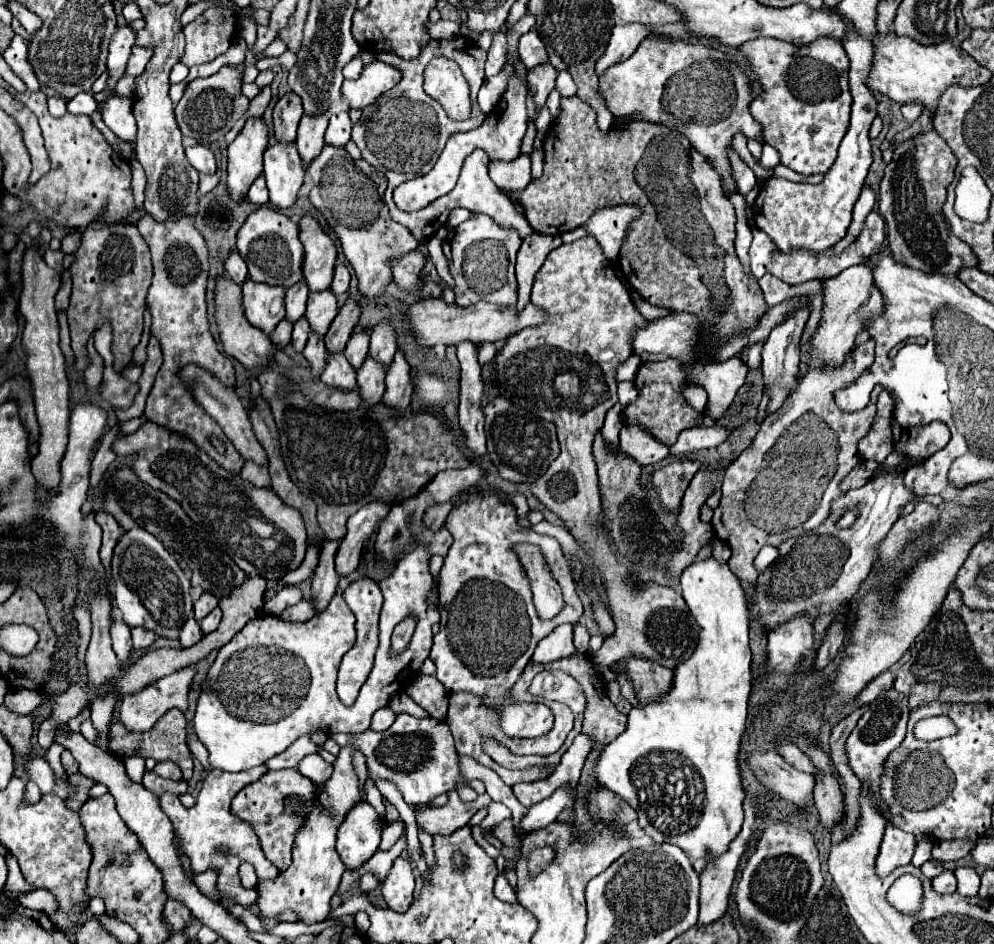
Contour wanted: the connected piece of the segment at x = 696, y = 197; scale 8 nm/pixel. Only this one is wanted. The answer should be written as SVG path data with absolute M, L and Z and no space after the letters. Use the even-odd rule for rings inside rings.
M561 97L561 113L547 131L543 151L543 177L531 181L525 191L513 193L535 233L563 235L583 227L583 223L587 223L583 221L585 215L591 217L603 207L637 205L641 215L627 227L629 231L619 251L619 265L629 285L637 289L645 301L673 311L695 313L709 339L709 351L713 349L717 335L729 335L729 331L737 331L737 327L745 331L745 327L753 327L753 323L757 323L755 319L765 313L767 303L763 301L757 279L749 279L737 259L733 247L735 211L731 201L723 195L719 175L677 131L631 121L627 127L613 125L607 133L603 133L597 127L597 113L587 103L579 97Z

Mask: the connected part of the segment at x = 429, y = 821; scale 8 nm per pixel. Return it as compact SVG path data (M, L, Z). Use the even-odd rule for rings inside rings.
M455 791L449 793L449 801L443 807L423 807L417 811L417 823L431 835L451 835L457 829L469 825L471 817L479 809L487 809L491 799L487 795L479 797L477 801L463 803Z

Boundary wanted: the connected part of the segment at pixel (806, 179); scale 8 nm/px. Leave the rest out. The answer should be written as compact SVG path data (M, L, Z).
M779 163L779 165L777 165L774 168L773 176L784 178L793 182L813 183L813 184L820 183L823 180L822 175L816 175L816 176L815 175L809 175L809 176L802 175L793 171L792 169L789 169L788 167L785 167L781 163Z

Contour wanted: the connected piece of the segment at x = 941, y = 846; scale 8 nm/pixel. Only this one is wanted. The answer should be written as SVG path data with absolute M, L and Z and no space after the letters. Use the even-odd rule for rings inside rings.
M954 839L937 842L933 845L933 859L941 863L956 861L969 855L975 841L968 839Z

